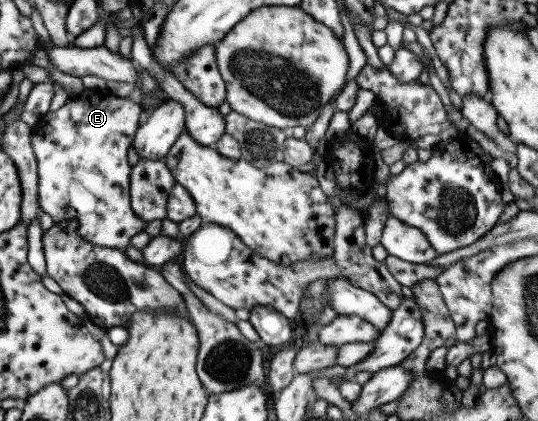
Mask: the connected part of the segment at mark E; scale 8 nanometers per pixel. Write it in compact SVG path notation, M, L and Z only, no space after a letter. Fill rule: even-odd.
M88 89L83 93L84 98L76 100L76 102L67 101L67 103L65 103L60 109L56 111L48 111L32 129L31 145L37 160L38 196L40 206L46 214L52 216L54 222L76 221L78 225L77 232L79 232L79 235L84 240L87 240L96 246L122 250L130 245L130 238L132 238L134 234L143 232L147 226L147 222L138 218L131 207L131 166L128 163L128 147L133 144L136 129L140 125L140 114L142 108L138 103L128 99L128 97L98 96L98 94L88 94Z

